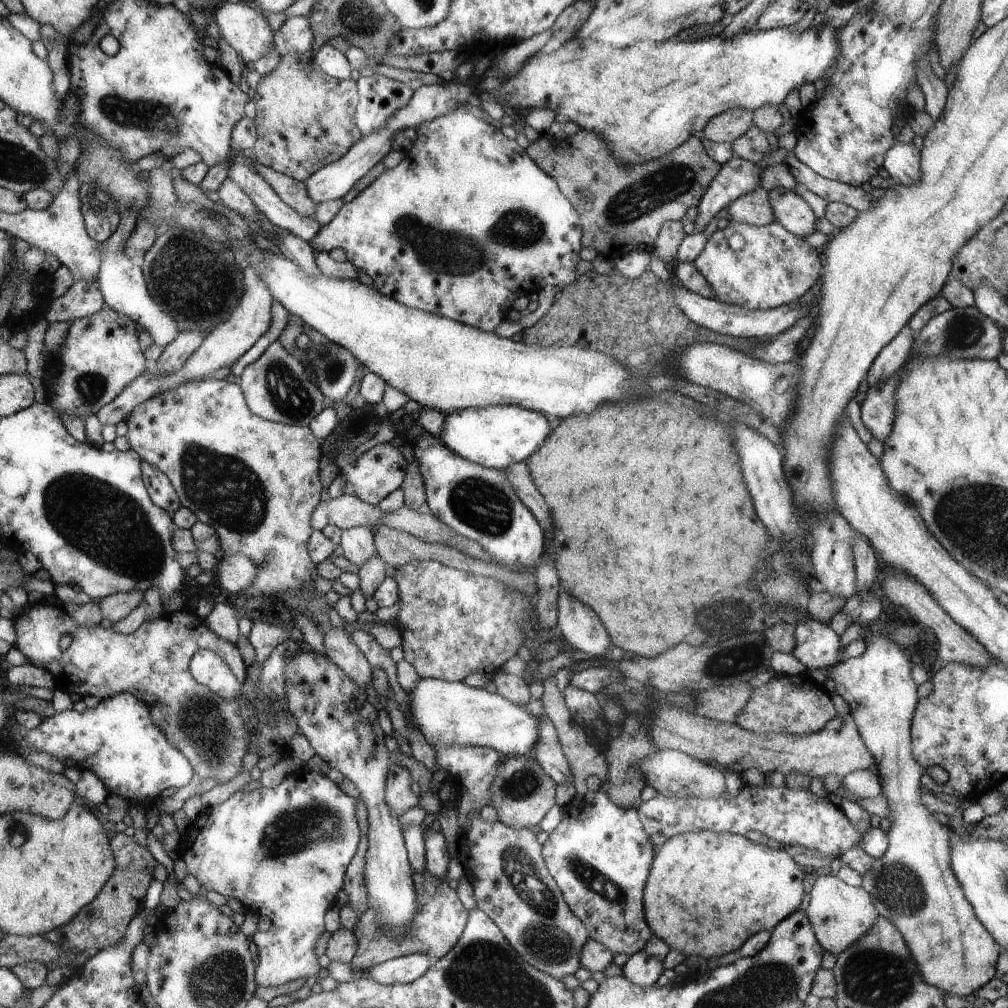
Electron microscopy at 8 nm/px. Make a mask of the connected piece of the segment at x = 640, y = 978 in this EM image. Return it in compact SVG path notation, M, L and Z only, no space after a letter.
M644 952L631 954L626 964L622 967L624 978L631 979L638 986L652 986L665 971L663 962L646 956Z

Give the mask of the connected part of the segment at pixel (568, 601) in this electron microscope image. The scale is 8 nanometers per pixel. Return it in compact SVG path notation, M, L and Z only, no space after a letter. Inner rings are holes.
M563 589L558 594L557 627L572 648L592 658L602 658L610 648L610 636L596 613Z

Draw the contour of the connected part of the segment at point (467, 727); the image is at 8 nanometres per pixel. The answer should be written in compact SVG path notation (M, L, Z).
M420 678L416 688L406 692L410 696L410 716L414 726L422 732L426 742L432 746L448 744L448 746L477 746L497 750L501 755L530 756L531 751L538 744L540 719L528 710L524 710L511 699L504 698L498 693L490 693L486 689L468 686L465 681L448 682L438 678Z

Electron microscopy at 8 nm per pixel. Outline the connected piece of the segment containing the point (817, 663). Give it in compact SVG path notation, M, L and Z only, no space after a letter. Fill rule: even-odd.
M803 619L794 625L796 648L792 652L807 670L831 668L845 659L845 648L840 646L840 636L829 625L816 619Z

